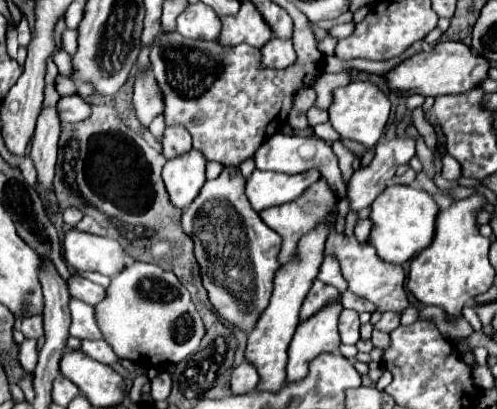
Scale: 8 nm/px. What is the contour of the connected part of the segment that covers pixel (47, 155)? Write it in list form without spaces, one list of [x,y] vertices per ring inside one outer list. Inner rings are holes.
[[[44,105],[40,109],[32,143],[30,143],[30,157],[34,159],[38,179],[42,181],[42,185],[52,185],[52,179],[54,179],[60,127],[62,127],[62,121],[58,115],[58,105],[52,105],[52,107]]]

